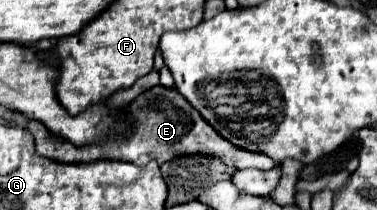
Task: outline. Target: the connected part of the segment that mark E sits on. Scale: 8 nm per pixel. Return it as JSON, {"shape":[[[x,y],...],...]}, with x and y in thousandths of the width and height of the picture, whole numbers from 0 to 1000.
{"shape":[[[406,410],[385,438],[374,438],[353,486],[321,505],[310,524],[310,552],[321,581],[337,590],[342,629],[316,648],[316,638],[294,638],[284,667],[257,676],[257,686],[225,686],[215,705],[194,695],[188,676],[151,657],[146,638],[135,638],[109,581],[98,571],[77,571],[72,610],[93,657],[93,714],[109,743],[125,743],[135,762],[151,771],[252,771],[252,762],[326,762],[326,771],[353,771],[363,790],[385,790],[401,762],[438,781],[469,743],[496,743],[496,733],[538,733],[538,743],[565,743],[581,752],[586,771],[597,771],[602,790],[618,800],[682,800],[682,810],[719,810],[724,790],[745,790],[745,771],[708,752],[708,733],[666,733],[660,714],[639,714],[629,695],[618,695],[607,667],[586,657],[586,638],[576,638],[565,619],[565,600],[554,600],[544,581],[544,562],[533,562],[533,543],[469,438],[469,419],[438,419],[438,410]]]}

